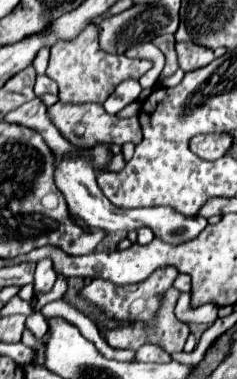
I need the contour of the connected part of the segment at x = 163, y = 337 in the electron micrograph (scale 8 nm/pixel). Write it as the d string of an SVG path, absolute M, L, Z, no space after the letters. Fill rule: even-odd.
M170 287L164 293L164 299L160 301L160 311L156 311L156 315L150 323L130 321L116 329L100 329L100 333L104 335L106 343L114 349L136 351L138 347L142 347L146 343L158 343L158 347L164 347L164 351L168 351L168 353L182 351L190 331L188 331L186 323L182 323L174 317L174 305L176 305L178 295L180 295L180 291Z

